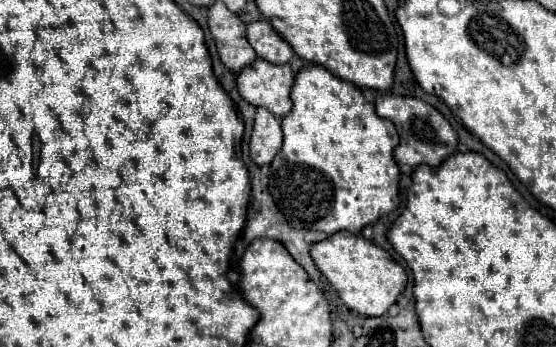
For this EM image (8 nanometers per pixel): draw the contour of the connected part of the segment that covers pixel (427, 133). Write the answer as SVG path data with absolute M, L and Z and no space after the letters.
M382 94L374 100L374 106L376 106L376 114L380 118L394 122L394 126L398 130L400 144L394 150L394 160L398 164L438 166L448 156L446 148L450 148L450 144L458 142L456 132L452 130L448 120L434 106L430 106L418 98L400 96L400 94Z

